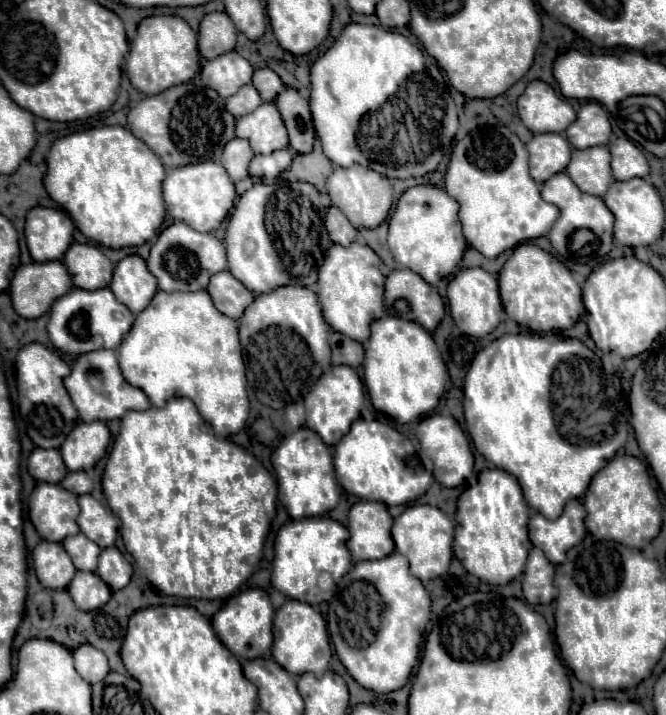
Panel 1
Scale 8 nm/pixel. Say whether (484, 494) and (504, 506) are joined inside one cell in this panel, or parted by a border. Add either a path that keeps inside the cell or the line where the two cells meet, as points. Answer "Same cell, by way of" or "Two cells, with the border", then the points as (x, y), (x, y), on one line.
Same cell, by way of (495, 497)

